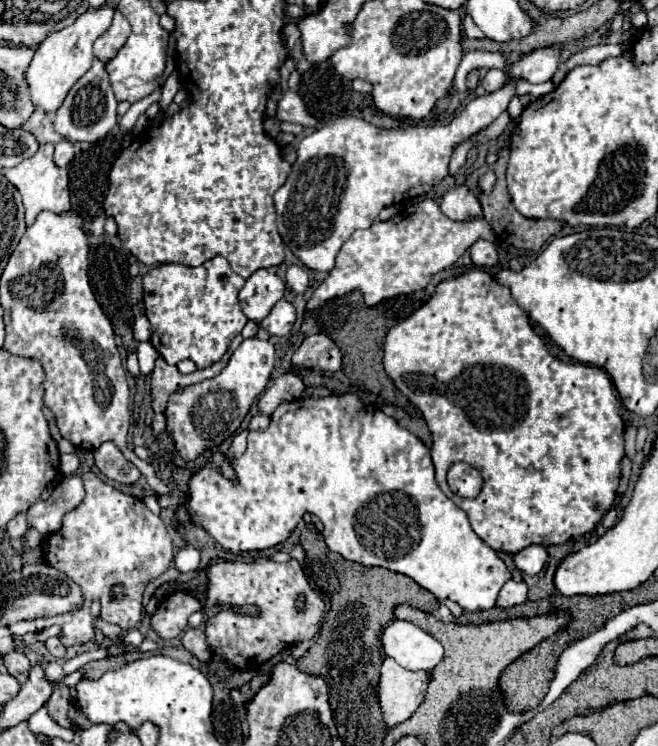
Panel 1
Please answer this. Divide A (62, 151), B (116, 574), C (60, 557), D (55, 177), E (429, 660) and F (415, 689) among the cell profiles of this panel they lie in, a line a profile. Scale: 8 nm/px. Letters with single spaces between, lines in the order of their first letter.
A
B C
D
E
F

